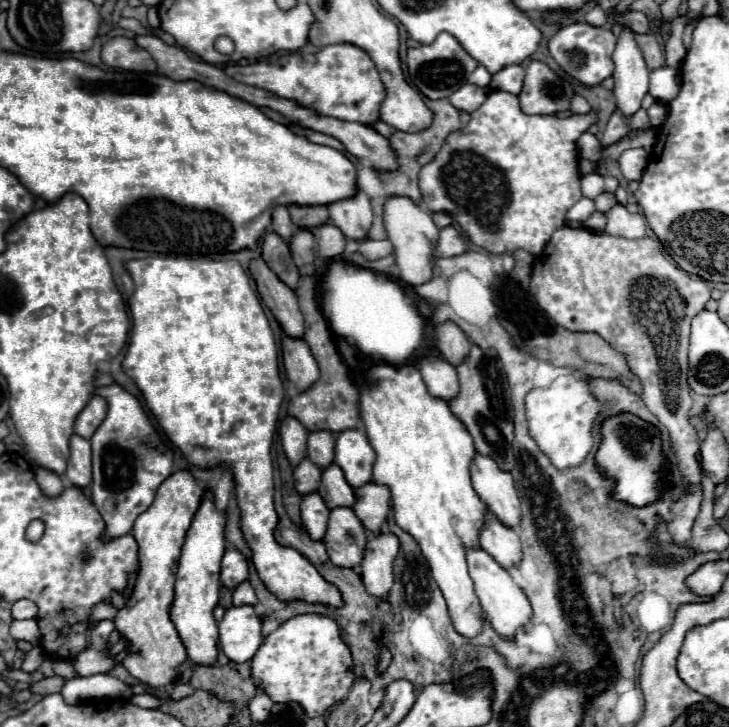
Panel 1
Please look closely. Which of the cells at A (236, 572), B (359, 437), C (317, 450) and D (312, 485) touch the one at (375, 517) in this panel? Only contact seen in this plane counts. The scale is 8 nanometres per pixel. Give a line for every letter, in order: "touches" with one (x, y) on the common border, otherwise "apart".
A: apart
B: touches (363, 484)
C: apart
D: apart

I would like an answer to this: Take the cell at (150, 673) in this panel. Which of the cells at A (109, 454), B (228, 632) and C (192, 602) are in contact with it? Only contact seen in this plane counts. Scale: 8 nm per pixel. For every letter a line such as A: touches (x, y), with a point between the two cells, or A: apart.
A: touches (152, 501)
B: apart
C: touches (175, 579)

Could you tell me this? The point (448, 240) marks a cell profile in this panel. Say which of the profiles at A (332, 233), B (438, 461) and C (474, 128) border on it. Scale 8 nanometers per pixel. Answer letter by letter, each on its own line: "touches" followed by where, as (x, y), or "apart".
A: apart
B: apart
C: touches (459, 228)

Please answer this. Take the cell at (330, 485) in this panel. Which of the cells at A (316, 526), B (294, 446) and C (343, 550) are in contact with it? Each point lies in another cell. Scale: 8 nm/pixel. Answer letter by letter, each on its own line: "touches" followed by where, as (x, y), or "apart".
A: touches (324, 501)
B: apart
C: touches (340, 507)

